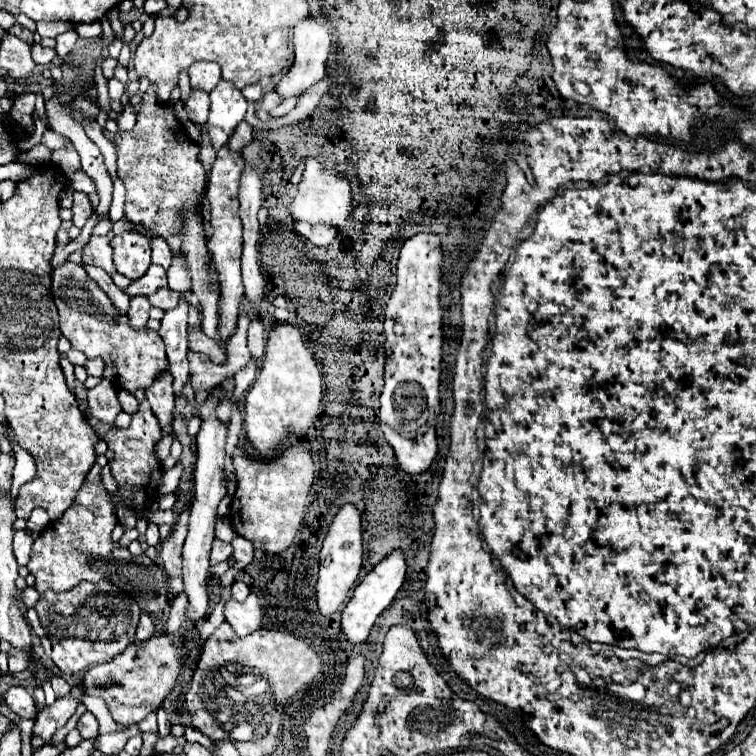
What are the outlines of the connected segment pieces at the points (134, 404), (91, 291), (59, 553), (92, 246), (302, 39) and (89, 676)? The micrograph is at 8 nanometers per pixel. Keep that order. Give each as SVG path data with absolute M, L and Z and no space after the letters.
M118 392L118 400L120 400L120 406L122 406L124 412L132 414L132 412L138 410L138 400L136 400L132 394L128 394L128 392Z
M64 262L52 270L52 298L60 314L60 332L70 340L74 350L82 350L88 358L104 358L116 364L116 384L128 392L148 388L168 366L164 342L158 332L132 330L126 316L116 314L104 290L86 274L82 264Z
M96 464L84 484L80 486L80 492L76 494L76 500L72 502L72 508L60 516L60 520L52 520L48 528L34 540L32 556L28 562L28 572L36 578L34 588L38 594L44 594L46 590L64 592L68 588L74 588L82 580L98 582L98 576L106 576L114 586L120 590L132 594L140 600L140 608L148 612L162 612L168 604L168 584L164 572L146 556L134 558L126 548L120 544L114 544L110 534L114 526L118 524L116 512L108 500L108 492L102 484L100 466Z
M90 236L82 250L82 264L100 266L108 274L114 274L114 262L112 262L112 246L108 236Z
M306 18L300 24L296 24L294 28L294 64L292 68L282 76L282 80L276 86L276 92L282 98L292 98L292 96L302 96L308 88L312 88L316 82L320 82L326 76L326 58L332 50L332 32L316 22L314 18Z
M168 634L152 636L144 642L128 644L128 648L120 656L114 656L110 662L92 666L86 672L82 686L86 694L100 696L108 704L110 714L118 724L132 726L144 720L150 712L156 712L162 700L174 690L186 658L188 650L184 648L184 644L172 646Z

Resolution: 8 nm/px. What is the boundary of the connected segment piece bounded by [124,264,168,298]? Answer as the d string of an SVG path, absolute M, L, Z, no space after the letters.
M152 264L152 266L148 268L148 272L146 272L142 278L130 282L130 286L128 286L124 292L126 292L130 298L132 298L132 296L148 296L148 294L156 292L160 286L166 286L166 284L168 284L168 282L166 282L164 268Z

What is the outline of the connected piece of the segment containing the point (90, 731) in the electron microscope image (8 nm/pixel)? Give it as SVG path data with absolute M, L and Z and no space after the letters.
M84 712L78 720L78 732L82 734L84 740L94 740L98 736L98 720L94 718L92 712Z

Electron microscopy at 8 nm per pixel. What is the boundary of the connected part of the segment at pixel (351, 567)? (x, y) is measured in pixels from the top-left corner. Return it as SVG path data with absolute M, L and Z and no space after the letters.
M344 504L328 526L328 532L320 550L320 570L318 570L318 582L316 582L316 604L322 616L330 616L342 608L350 588L354 586L360 574L362 552L364 552L360 524L362 524L360 512L356 510L356 506Z

